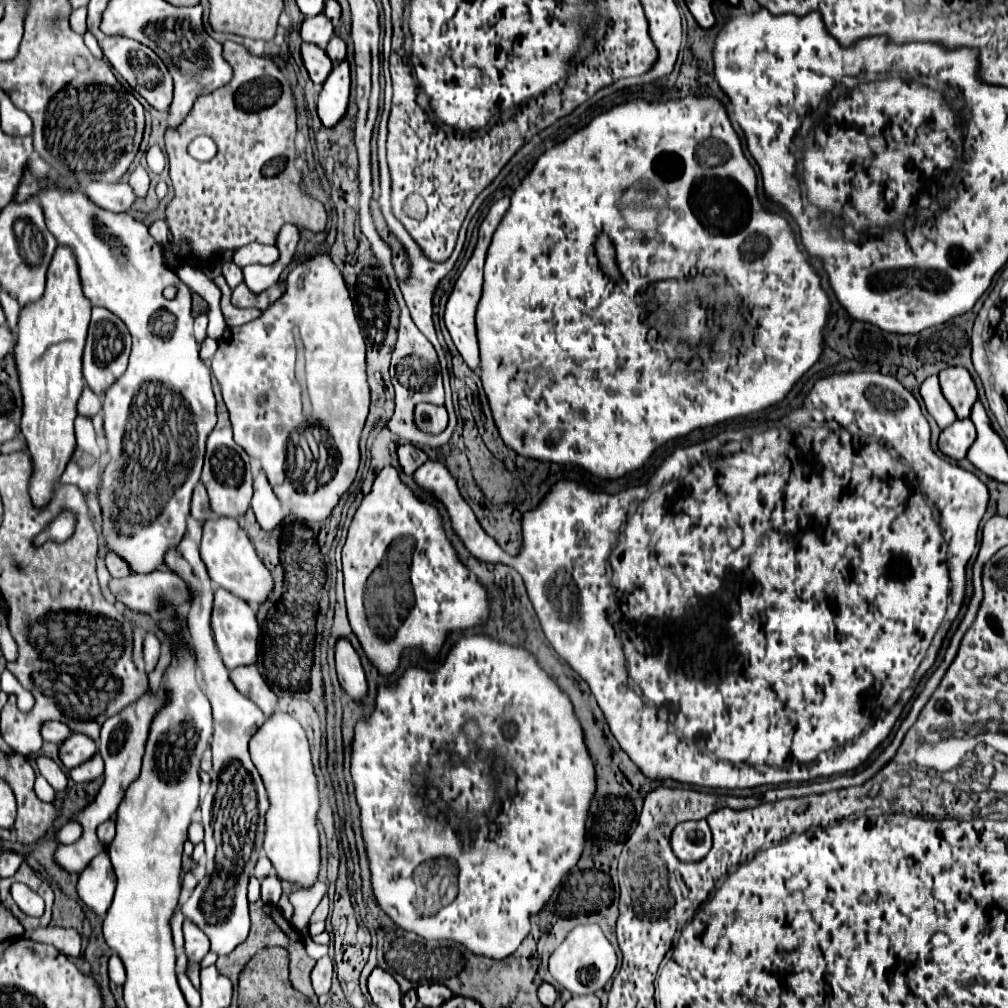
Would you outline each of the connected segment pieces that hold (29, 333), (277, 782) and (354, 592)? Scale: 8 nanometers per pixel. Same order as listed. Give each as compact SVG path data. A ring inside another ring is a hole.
M58 246L48 268L44 296L20 312L14 346L14 364L22 390L20 432L32 456L30 498L38 510L50 504L56 482L76 448L74 418L78 414L76 402L86 386L82 376L82 350L90 324L90 308L90 302L82 294L72 250Z
M276 710L272 716L266 718L266 722L258 728L258 732L250 740L250 754L252 762L256 764L264 786L268 794L270 808L266 812L266 838L264 838L264 852L274 864L280 878L302 884L304 888L310 888L316 882L318 866L320 866L320 844L318 844L318 828L316 828L316 812L318 812L318 790L316 790L316 776L312 768L312 758L308 750L308 740L304 728L298 724L296 718L292 718L286 712Z
M386 466L374 480L372 484L372 490L364 496L360 508L356 510L354 514L354 520L350 524L350 530L348 530L348 538L342 548L342 568L344 568L344 592L346 606L348 606L348 618L350 618L350 626L354 630L354 634L358 636L366 656L370 658L370 662L382 672L382 674L392 674L396 668L398 668L398 662L400 662L400 652L406 648L406 646L418 646L422 648L430 658L436 658L444 640L446 640L446 634L452 632L452 630L462 630L462 628L472 628L472 626L478 626L478 624L484 624L484 620L488 620L490 616L490 606L488 606L488 596L486 596L486 590L484 586L476 580L474 574L470 574L458 560L452 544L448 542L448 538L444 536L444 528L442 528L442 520L438 516L438 510L432 506L432 504L426 504L426 502L420 502L406 484L400 482L400 476L398 476L398 470L392 468L392 466ZM402 536L422 536L422 548L416 550L414 546L414 556L412 556L412 572L410 572L410 582L412 586L416 588L416 598L422 596L422 602L414 602L408 616L404 618L400 630L396 630L396 636L390 636L390 638L380 638L374 628L368 624L368 616L364 612L364 590L366 590L366 580L368 576L380 566L380 562L384 560L386 556L386 550L392 546L392 542L396 542L398 538Z

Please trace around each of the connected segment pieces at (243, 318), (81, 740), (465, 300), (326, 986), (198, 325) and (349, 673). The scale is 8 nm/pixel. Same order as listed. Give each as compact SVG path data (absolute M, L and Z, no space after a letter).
M218 276L214 282L222 290L222 314L224 314L228 326L242 326L242 324L246 324L250 320L256 320L262 314L258 308L236 308L236 306L232 306L230 288L224 282L224 276Z
M70 734L68 740L64 740L64 744L60 746L60 760L62 764L70 770L70 768L76 768L76 764L82 764L86 762L88 758L92 758L96 754L96 744L84 736L84 734Z
M502 198L502 200L498 200L498 202L490 208L490 212L488 212L486 220L484 220L484 222L482 222L482 226L480 226L480 234L478 234L476 250L474 250L472 258L468 260L468 264L466 264L464 272L460 274L460 278L458 278L458 282L456 282L456 286L454 286L452 294L450 294L450 298L448 298L448 304L446 304L446 314L444 314L446 328L448 328L450 336L452 336L454 346L458 348L458 352L462 354L462 358L466 360L466 364L468 364L474 372L478 372L478 370L480 370L480 352L478 352L476 320L474 320L474 316L476 316L476 308L478 308L478 302L480 302L480 296L482 296L482 272L484 272L484 258L486 258L486 250L488 250L488 246L490 246L492 234L496 232L496 228L498 228L498 224L500 224L500 220L504 218L504 214L506 214L508 206L510 206L510 198Z
M328 956L320 958L312 970L312 986L318 996L328 994L332 984L332 960Z
M198 314L196 320L194 320L194 334L196 334L198 344L206 338L206 324L208 324L208 316L206 314Z
M346 636L338 638L336 648L334 648L334 658L336 658L336 672L340 686L352 696L354 700L362 700L366 696L366 676L360 664L360 656L352 648L350 640Z

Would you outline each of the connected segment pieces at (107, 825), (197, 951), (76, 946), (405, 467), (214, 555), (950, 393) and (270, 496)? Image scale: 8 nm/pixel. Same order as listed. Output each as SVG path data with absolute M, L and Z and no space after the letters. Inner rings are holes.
M108 820L98 828L98 838L106 848L110 846L110 842L114 840L114 820Z
M184 920L184 940L186 940L186 956L190 962L190 970L188 976L194 982L198 982L198 962L200 958L204 958L204 954L210 950L210 942L208 936L204 936L204 932L200 932L200 928L196 928L196 924L192 924L192 920Z
M48 924L48 926L38 928L38 930L26 930L24 936L28 936L30 940L36 940L36 942L52 944L66 956L80 956L82 936L74 928L62 928L62 926Z
M402 444L398 446L398 464L404 474L414 474L416 468L420 468L428 456L424 454L422 448L416 448L412 444Z
M214 516L214 518L204 522L200 554L202 554L202 560L208 568L208 576L212 578L212 582L216 582L216 586L222 586L228 592L248 600L252 606L260 604L268 598L268 594L272 590L270 572L266 570L262 560L256 556L252 542L240 530L240 526L234 518Z
M962 366L944 368L940 372L940 386L942 386L946 400L954 408L956 416L968 418L974 402L978 400L978 390L976 390L976 384L974 384L972 376L968 374L968 370Z
M262 470L254 472L254 496L252 496L252 510L264 530L280 528L284 522L284 512L276 494L272 492L266 474Z

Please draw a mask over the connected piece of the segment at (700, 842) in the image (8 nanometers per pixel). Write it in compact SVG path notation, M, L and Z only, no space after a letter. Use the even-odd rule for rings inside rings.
M706 820L682 822L670 836L670 846L680 862L700 862L712 848L712 834Z

